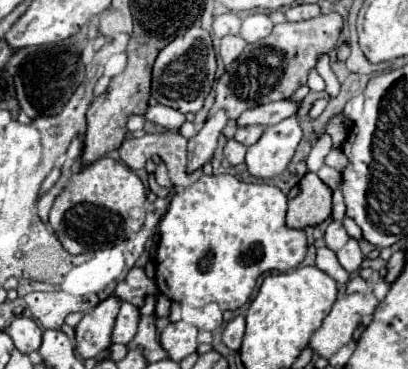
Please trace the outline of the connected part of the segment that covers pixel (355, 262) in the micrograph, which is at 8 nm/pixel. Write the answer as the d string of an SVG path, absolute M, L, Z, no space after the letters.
M348 239L348 243L346 243L336 255L338 255L340 265L342 265L348 273L358 271L360 265L362 265L362 261L364 261L364 255L362 255L356 239Z

